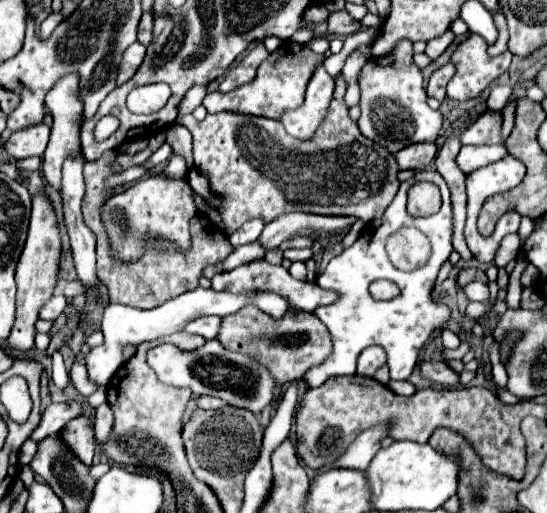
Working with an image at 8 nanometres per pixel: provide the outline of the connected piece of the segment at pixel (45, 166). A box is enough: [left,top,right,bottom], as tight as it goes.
[42,74,84,190]

